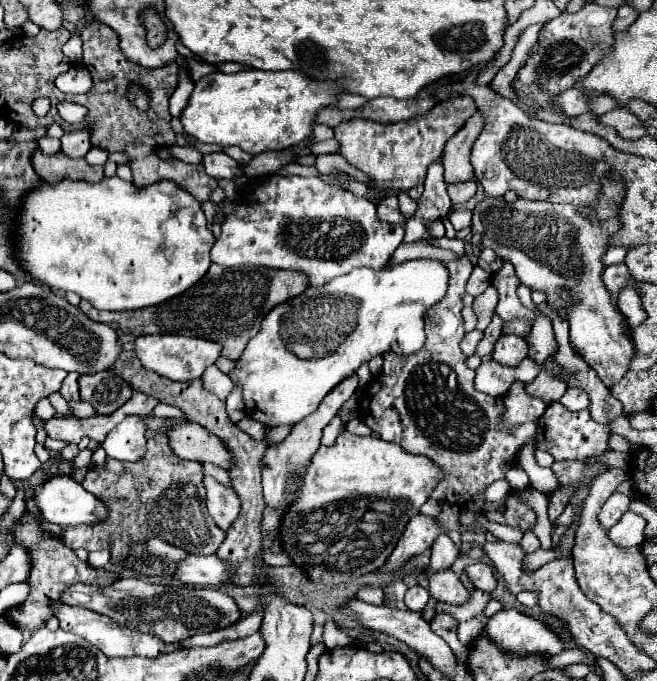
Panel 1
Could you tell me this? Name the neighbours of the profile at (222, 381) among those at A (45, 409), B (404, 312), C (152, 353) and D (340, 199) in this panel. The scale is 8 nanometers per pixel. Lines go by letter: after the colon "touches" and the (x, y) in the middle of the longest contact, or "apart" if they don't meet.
A: apart
B: touches (231, 379)
C: touches (205, 369)
D: apart

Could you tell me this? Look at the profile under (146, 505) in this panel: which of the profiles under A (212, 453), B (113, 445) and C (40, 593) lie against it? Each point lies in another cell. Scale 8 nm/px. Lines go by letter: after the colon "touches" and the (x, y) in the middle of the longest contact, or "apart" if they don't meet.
A: touches (178, 455)
B: touches (135, 460)
C: touches (66, 545)

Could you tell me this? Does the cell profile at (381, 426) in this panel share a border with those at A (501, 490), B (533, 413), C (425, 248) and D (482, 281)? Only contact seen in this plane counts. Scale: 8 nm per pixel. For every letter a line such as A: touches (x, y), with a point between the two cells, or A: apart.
A: touches (492, 483)
B: touches (520, 423)
C: touches (452, 259)
D: touches (467, 279)

